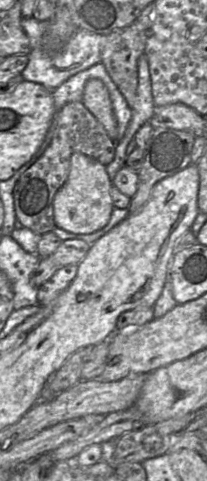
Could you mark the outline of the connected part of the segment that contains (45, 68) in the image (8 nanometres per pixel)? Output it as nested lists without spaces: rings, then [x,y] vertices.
[[[34,17],[23,18],[21,25],[31,43],[29,63],[21,73],[24,81],[43,85],[49,90],[55,90],[73,75],[84,71],[101,62],[101,51],[106,35],[99,35],[85,29],[78,29],[68,42],[57,52],[49,53],[43,48],[44,34],[51,21],[38,21]]]

